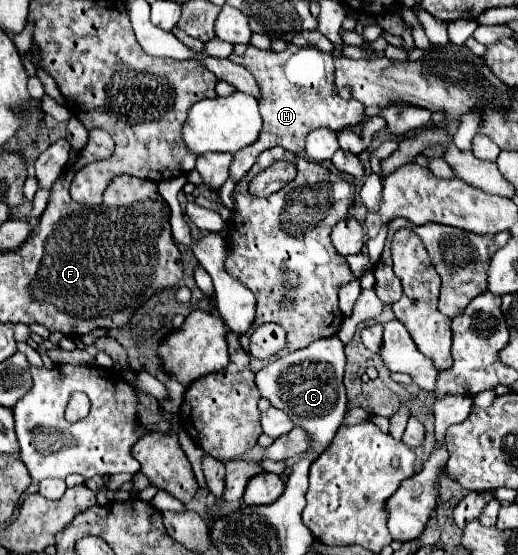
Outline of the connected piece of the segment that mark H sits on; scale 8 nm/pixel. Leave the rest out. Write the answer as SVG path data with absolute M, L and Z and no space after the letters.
M289 43L281 53L277 51L261 51L255 47L247 47L243 55L243 67L253 73L261 97L259 97L259 109L263 117L263 129L259 133L259 139L237 151L233 157L233 163L229 167L229 177L239 183L249 169L253 167L255 159L265 151L273 147L283 147L287 151L293 151L295 155L303 153L305 137L315 127L327 127L333 131L355 127L365 121L365 107L355 99L343 99L333 89L333 55L323 53L313 47L295 47Z

